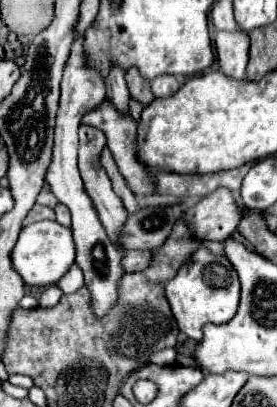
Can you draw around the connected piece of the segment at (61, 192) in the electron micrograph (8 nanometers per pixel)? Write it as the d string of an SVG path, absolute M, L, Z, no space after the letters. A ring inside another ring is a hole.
M83 35L79 39L75 39L73 47L71 47L71 55L65 63L65 69L63 69L63 81L61 81L61 101L59 101L59 113L57 113L57 125L55 125L55 145L53 145L53 161L51 161L51 167L47 171L47 183L53 191L53 195L59 199L59 203L63 203L69 211L71 211L71 217L73 217L73 225L71 225L71 231L73 231L73 241L75 241L75 247L77 247L77 265L83 269L85 273L85 285L89 287L91 291L91 297L93 297L93 309L95 309L95 315L97 317L103 317L117 301L117 283L121 281L123 277L123 267L119 263L119 249L107 239L107 233L97 217L97 211L93 207L93 201L91 197L87 195L85 187L83 187L83 181L79 177L79 169L77 169L77 129L81 125L81 117L89 111L89 109L95 109L103 99L105 99L105 79L99 75L99 71L91 69L89 63L87 63L87 55L85 55L85 49L83 49Z

